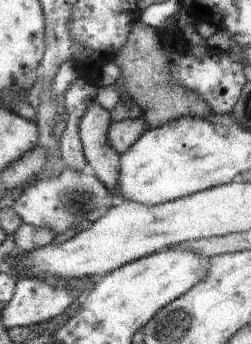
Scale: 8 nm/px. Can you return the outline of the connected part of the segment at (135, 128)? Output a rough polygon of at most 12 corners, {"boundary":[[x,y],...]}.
{"boundary":[[145,118],[111,122],[109,146],[119,154],[129,150],[151,126]]}

